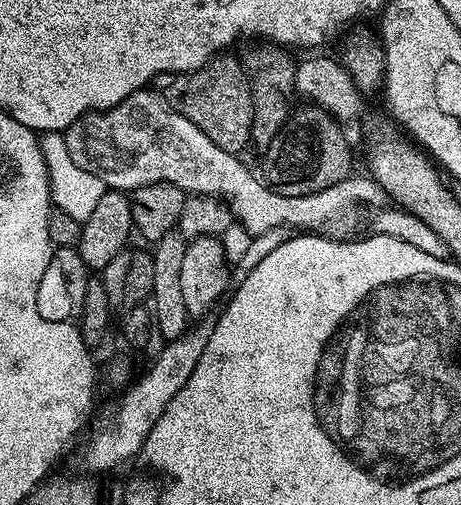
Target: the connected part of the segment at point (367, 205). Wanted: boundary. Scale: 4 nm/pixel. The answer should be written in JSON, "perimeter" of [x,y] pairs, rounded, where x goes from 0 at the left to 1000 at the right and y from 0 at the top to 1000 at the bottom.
{"perimeter":[[[308,176],[258,200],[239,220],[206,220],[163,240],[137,261],[154,319],[171,335],[206,343],[230,372],[249,378],[286,382],[310,366],[369,362],[412,388],[469,390],[492,404],[503,432],[544,467],[638,450],[633,455],[644,461],[757,477],[803,448],[813,414],[837,408],[835,376],[805,350],[759,350],[718,366],[718,374],[692,374],[692,382],[614,390],[555,345],[549,349],[508,301],[475,295],[432,248],[397,232],[351,190],[349,196],[332,176]]]}

